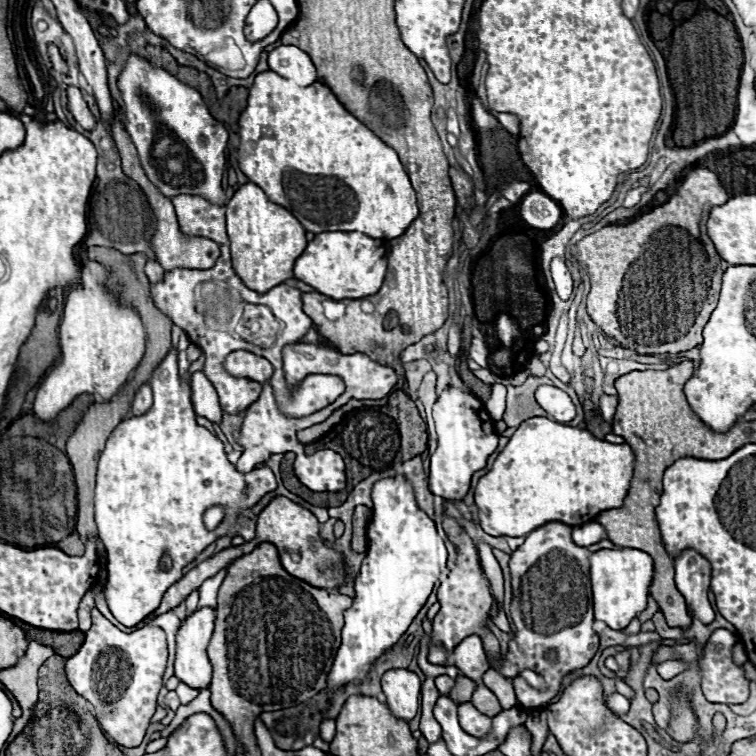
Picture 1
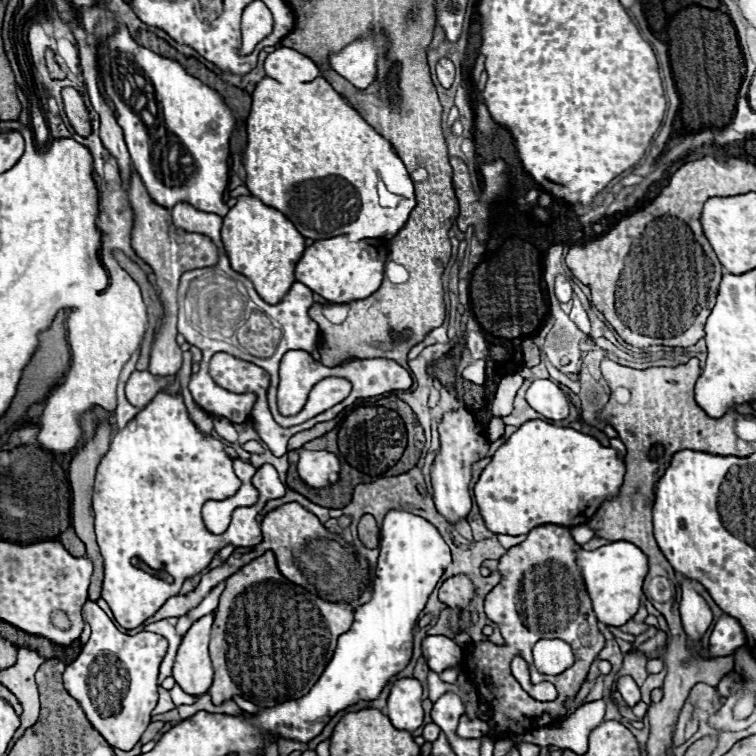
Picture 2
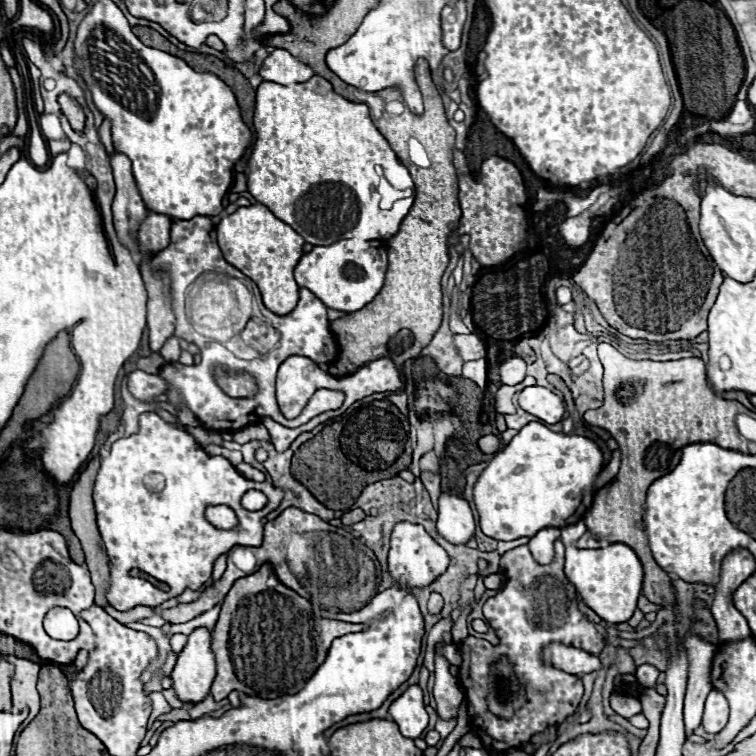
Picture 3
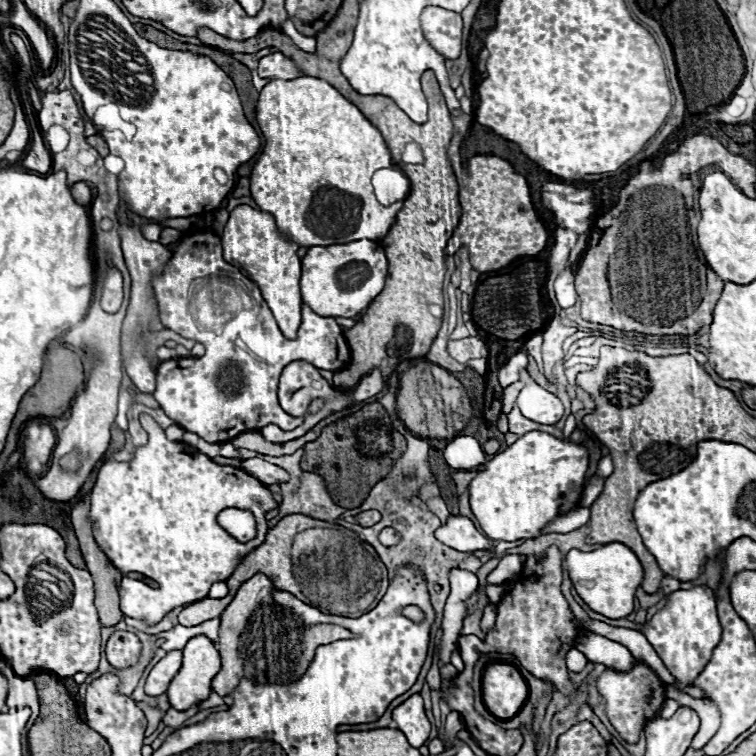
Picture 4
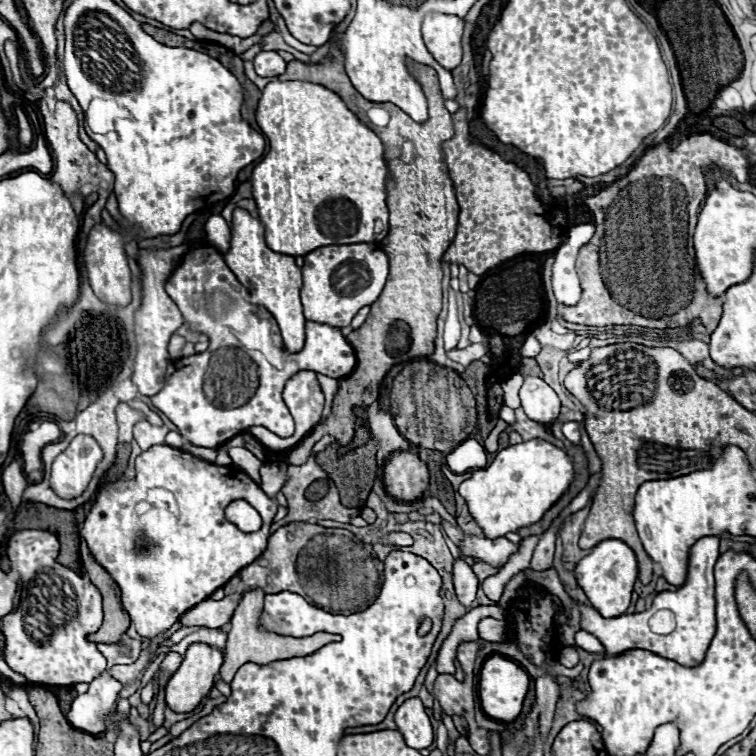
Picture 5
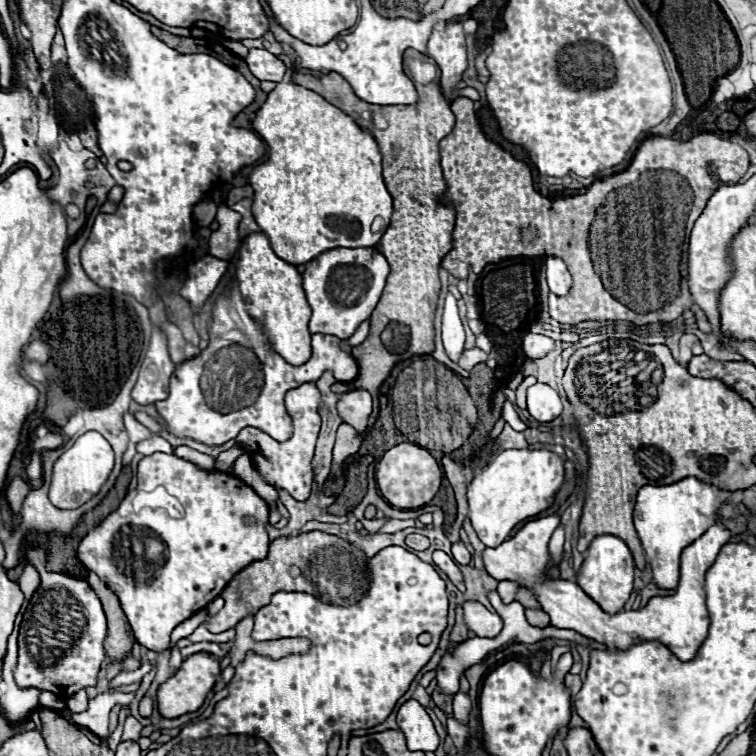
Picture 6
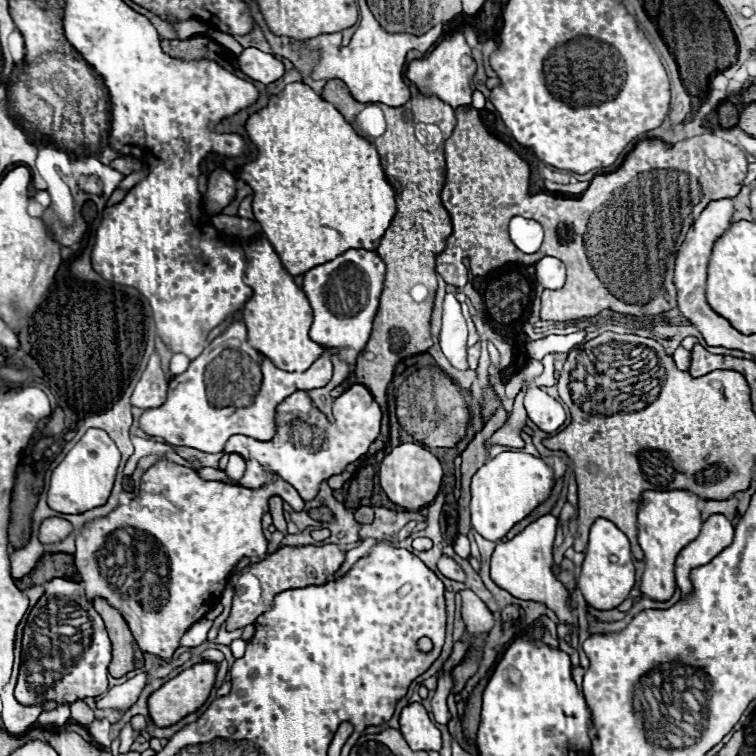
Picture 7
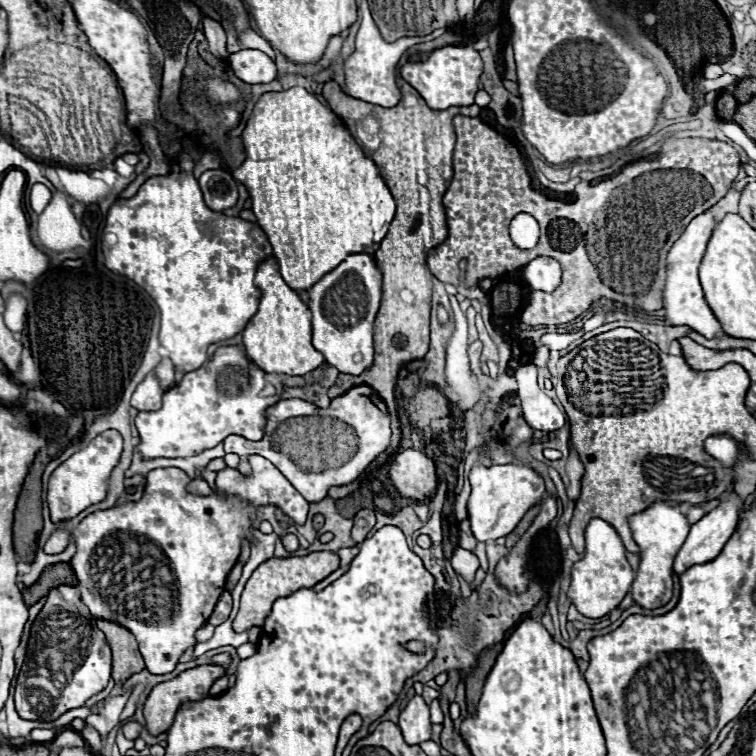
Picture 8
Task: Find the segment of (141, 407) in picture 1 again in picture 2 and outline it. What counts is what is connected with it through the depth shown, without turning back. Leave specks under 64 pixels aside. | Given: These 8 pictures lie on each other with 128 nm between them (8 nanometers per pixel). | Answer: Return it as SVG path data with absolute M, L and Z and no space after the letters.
M134 372L126 384L126 396L132 406L144 408L152 402L152 398L166 386L170 386L174 378L154 378L150 372Z

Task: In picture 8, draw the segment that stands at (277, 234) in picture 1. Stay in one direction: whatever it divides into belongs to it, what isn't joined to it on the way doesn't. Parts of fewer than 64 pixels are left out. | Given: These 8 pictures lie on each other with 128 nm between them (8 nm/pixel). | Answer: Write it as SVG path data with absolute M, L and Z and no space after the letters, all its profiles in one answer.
M266 258L260 262L254 284L260 288L262 298L258 312L248 320L242 342L246 346L248 356L266 372L278 372L278 374L290 374L290 376L302 376L310 370L316 370L320 364L324 364L324 356L312 346L312 326L310 326L310 310L300 300L300 296L282 280L276 258Z

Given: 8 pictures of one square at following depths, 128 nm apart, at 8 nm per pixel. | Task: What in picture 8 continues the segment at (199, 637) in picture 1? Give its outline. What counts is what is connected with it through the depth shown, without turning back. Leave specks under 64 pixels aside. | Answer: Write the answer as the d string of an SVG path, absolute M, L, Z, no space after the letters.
M204 664L204 666L196 666L196 668L190 668L182 674L178 674L174 680L168 680L168 682L162 682L158 686L152 688L152 692L148 694L148 700L144 704L144 718L146 718L146 728L152 736L156 734L162 734L166 732L172 722L174 722L174 716L176 712L180 710L182 704L186 702L198 702L202 698L208 696L208 690L210 686L214 684L216 678L224 676L224 668L222 666L214 666L214 664Z

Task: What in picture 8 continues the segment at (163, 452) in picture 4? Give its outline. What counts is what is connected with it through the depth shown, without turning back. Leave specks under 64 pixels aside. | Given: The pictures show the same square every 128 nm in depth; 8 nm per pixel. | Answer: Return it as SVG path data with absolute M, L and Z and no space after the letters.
M252 456L252 470L254 474L250 478L242 478L242 474L238 470L232 470L232 468L224 468L217 472L216 486L218 490L214 490L210 496L198 496L198 494L190 494L188 492L188 484L190 484L190 476L180 470L180 468L156 468L156 470L150 470L148 476L146 476L146 486L144 486L144 496L140 498L140 502L126 502L122 506L114 506L114 508L108 508L108 510L98 510L90 516L86 516L76 528L74 532L70 534L68 530L54 530L50 534L50 538L46 540L44 544L44 552L62 552L68 544L70 544L70 538L74 540L78 552L76 556L72 558L72 568L76 572L76 578L78 578L78 588L80 588L80 594L82 594L82 602L90 608L90 612L96 616L96 618L110 618L112 622L118 622L122 626L126 626L138 640L140 644L140 652L144 656L144 662L146 662L146 668L152 672L152 674L168 674L174 670L174 666L178 664L178 658L180 654L190 648L190 646L196 646L196 630L206 624L208 616L212 614L220 594L224 592L224 584L226 584L226 578L232 570L232 566L238 562L238 556L240 556L240 548L242 548L242 540L250 540L250 528L252 528L252 522L256 518L256 510L258 506L276 506L280 508L286 516L290 516L296 524L304 524L306 522L306 516L308 516L308 502L298 494L298 490L294 490L294 486L290 486L290 482L276 470L276 466L272 462L268 462L266 458L262 456Z

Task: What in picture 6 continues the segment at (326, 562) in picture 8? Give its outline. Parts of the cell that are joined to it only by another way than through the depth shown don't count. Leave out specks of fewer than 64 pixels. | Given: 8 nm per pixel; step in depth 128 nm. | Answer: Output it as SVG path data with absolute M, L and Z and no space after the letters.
M318 530L304 532L298 536L282 536L282 538L272 540L270 552L264 560L256 560L256 562L248 564L228 582L228 586L222 592L222 598L226 602L224 608L218 614L210 614L208 610L204 610L206 612L204 626L214 634L224 632L228 628L234 628L238 624L238 618L244 618L246 614L258 612L262 606L266 606L266 602L270 602L272 594L282 592L282 590L313 594L315 588L310 586L310 582L306 582L304 570L306 570L306 562L310 560L314 550L318 550L318 546L346 546L346 550L350 550L348 541L332 534L318 532Z

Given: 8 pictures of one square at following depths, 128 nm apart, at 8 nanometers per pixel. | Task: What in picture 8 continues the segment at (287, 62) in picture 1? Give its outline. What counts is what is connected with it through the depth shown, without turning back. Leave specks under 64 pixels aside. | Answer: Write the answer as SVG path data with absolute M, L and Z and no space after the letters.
M240 50L230 54L234 74L248 84L268 84L278 78L278 68L270 56L260 50Z

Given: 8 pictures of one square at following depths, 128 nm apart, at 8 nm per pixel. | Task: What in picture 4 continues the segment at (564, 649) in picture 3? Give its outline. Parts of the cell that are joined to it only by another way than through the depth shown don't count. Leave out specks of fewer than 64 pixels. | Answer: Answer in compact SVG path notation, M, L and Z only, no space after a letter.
M572 648L572 650L566 654L566 665L569 671L580 672L588 662L586 656L580 652L580 650L576 650L576 648Z

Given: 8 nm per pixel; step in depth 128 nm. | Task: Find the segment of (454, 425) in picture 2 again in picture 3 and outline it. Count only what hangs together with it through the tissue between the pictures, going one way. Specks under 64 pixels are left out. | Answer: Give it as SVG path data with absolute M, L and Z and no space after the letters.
M454 490L440 492L438 532L454 544L466 544L474 536L472 508L466 502L466 498Z

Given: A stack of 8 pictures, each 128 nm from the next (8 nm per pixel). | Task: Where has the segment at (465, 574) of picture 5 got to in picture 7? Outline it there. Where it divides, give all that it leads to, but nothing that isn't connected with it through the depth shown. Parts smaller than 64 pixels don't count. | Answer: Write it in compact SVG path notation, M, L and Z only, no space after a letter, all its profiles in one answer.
M460 534L460 536L454 540L454 552L456 552L460 558L470 558L470 542L468 542L466 536Z

